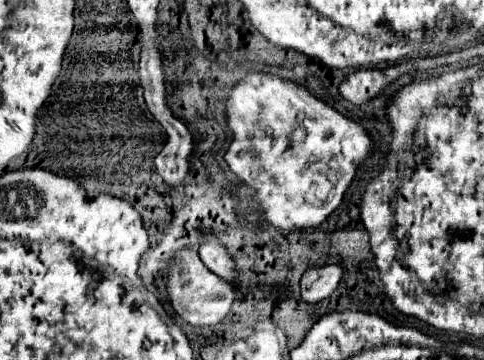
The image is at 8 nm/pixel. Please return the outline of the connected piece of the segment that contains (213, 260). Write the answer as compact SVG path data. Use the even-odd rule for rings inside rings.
M211 238L209 242L205 242L199 248L199 256L203 260L203 264L217 276L221 276L227 282L233 282L239 274L233 270L233 260L229 258L227 250L221 246L221 242L217 238Z

